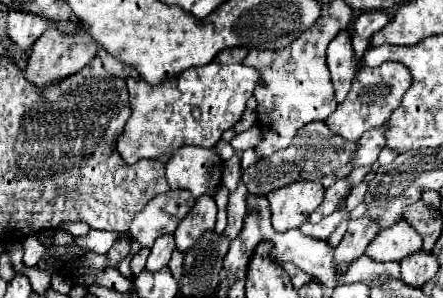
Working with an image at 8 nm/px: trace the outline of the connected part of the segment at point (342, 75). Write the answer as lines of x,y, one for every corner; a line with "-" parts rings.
341,31
327,49
327,67
331,71
331,81
335,87
337,103
341,103
351,87
351,81
355,77
355,71
361,67
361,61
355,59
353,47
351,47
351,35
349,31

